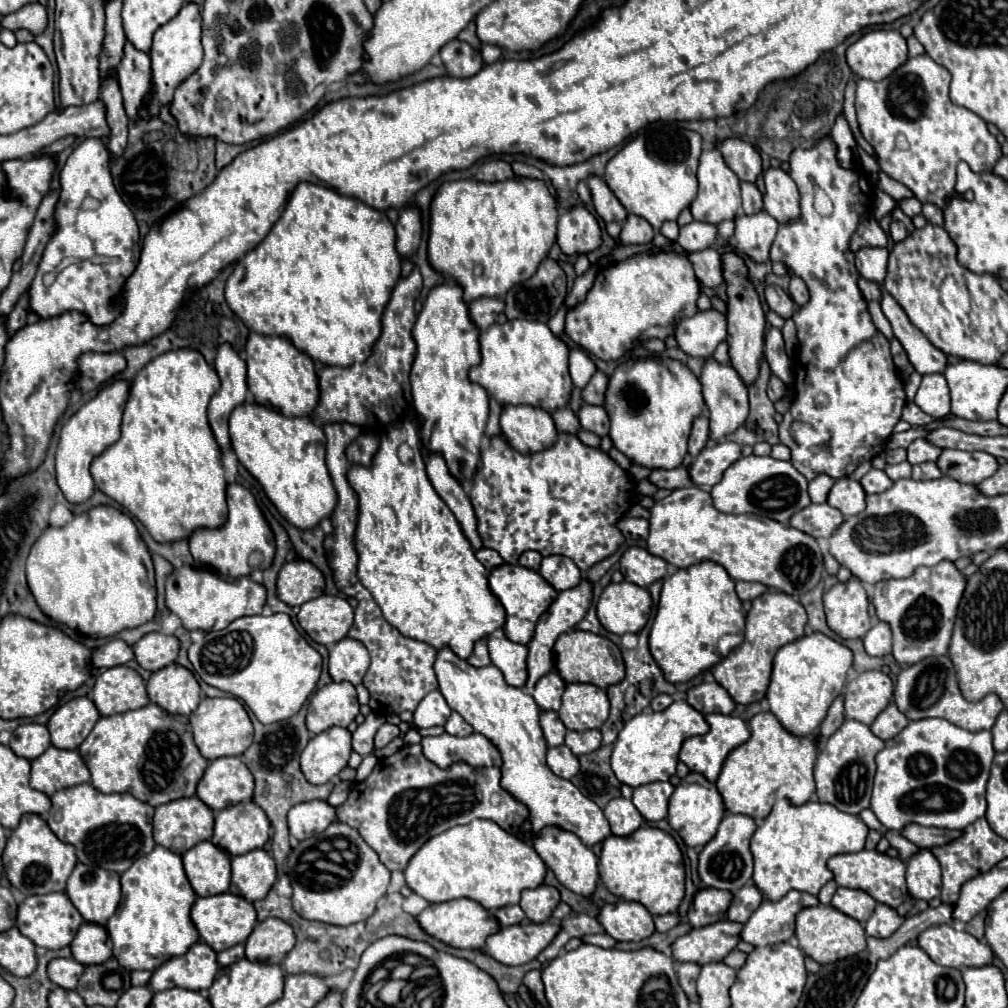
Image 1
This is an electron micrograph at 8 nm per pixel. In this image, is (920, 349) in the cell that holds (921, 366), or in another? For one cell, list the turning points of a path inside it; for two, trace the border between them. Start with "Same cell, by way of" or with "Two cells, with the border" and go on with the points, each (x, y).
Same cell, by way of (923, 358)

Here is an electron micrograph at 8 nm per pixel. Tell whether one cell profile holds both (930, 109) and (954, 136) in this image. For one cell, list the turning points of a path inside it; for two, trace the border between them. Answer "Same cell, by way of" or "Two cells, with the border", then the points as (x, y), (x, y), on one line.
Same cell, by way of (935, 121), (931, 136), (950, 140)

